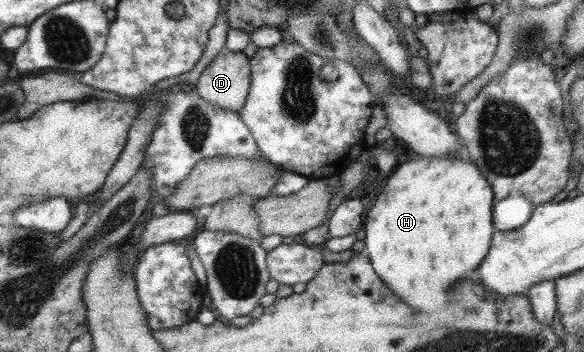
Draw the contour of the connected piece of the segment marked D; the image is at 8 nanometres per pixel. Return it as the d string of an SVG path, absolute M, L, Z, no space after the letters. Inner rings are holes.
M226 51L217 54L206 65L196 81L194 91L214 106L240 111L251 88L249 58L242 52Z

